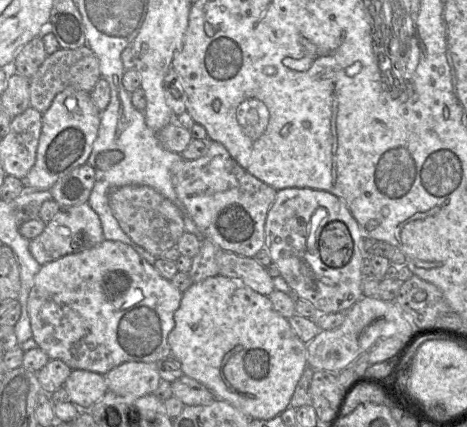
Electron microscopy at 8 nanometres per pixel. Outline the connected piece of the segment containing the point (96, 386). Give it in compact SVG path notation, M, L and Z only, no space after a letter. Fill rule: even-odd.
M72 370L62 387L80 410L88 410L108 392L104 375L87 370Z

